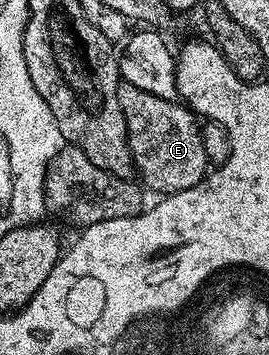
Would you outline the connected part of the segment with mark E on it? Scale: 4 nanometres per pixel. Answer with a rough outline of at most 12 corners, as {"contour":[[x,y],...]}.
{"contour":[[120,82],[134,170],[164,196],[209,164],[190,106]]}

